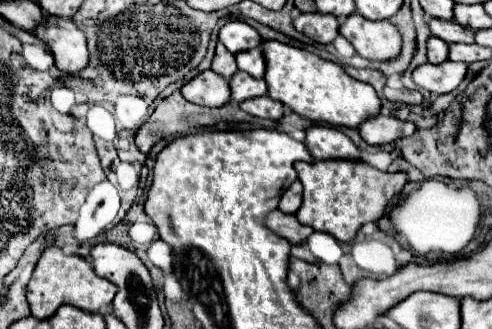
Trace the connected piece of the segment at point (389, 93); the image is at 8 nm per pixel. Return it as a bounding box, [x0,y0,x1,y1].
[384,87,424,105]

